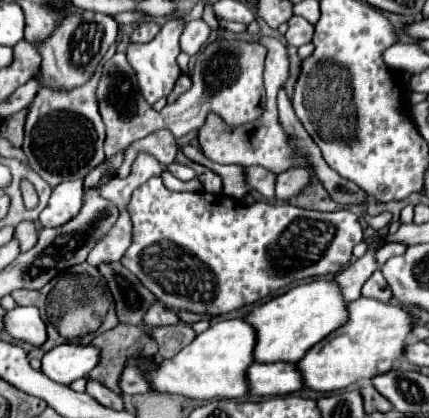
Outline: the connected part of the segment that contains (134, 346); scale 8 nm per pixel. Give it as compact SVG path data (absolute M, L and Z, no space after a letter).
M119 324L113 330L103 332L91 342L91 346L99 348L99 362L95 370L91 370L89 378L101 382L113 392L119 392L117 380L123 370L125 358L157 354L157 342L143 328L127 324Z

